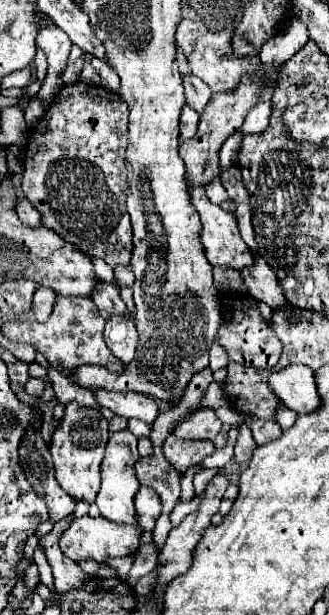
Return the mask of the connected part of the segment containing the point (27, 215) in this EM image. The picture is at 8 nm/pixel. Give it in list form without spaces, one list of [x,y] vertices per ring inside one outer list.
[[[21,198],[17,202],[17,216],[19,220],[23,220],[23,224],[31,224],[31,228],[37,228],[41,224],[39,212],[33,208],[33,204],[27,198]]]

